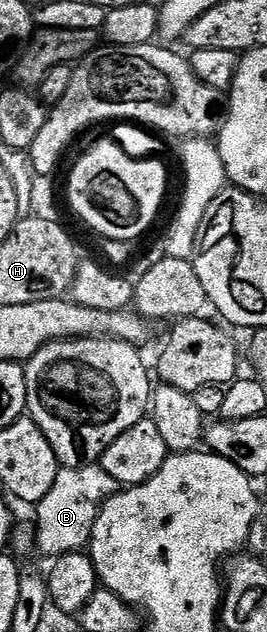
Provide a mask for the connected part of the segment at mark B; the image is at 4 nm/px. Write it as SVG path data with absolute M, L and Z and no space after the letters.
M98 464L87 467L60 468L57 472L55 485L48 491L47 496L41 499L36 506L38 548L48 558L54 559L67 552L82 550L92 535L93 522L101 504L120 490L117 483Z

